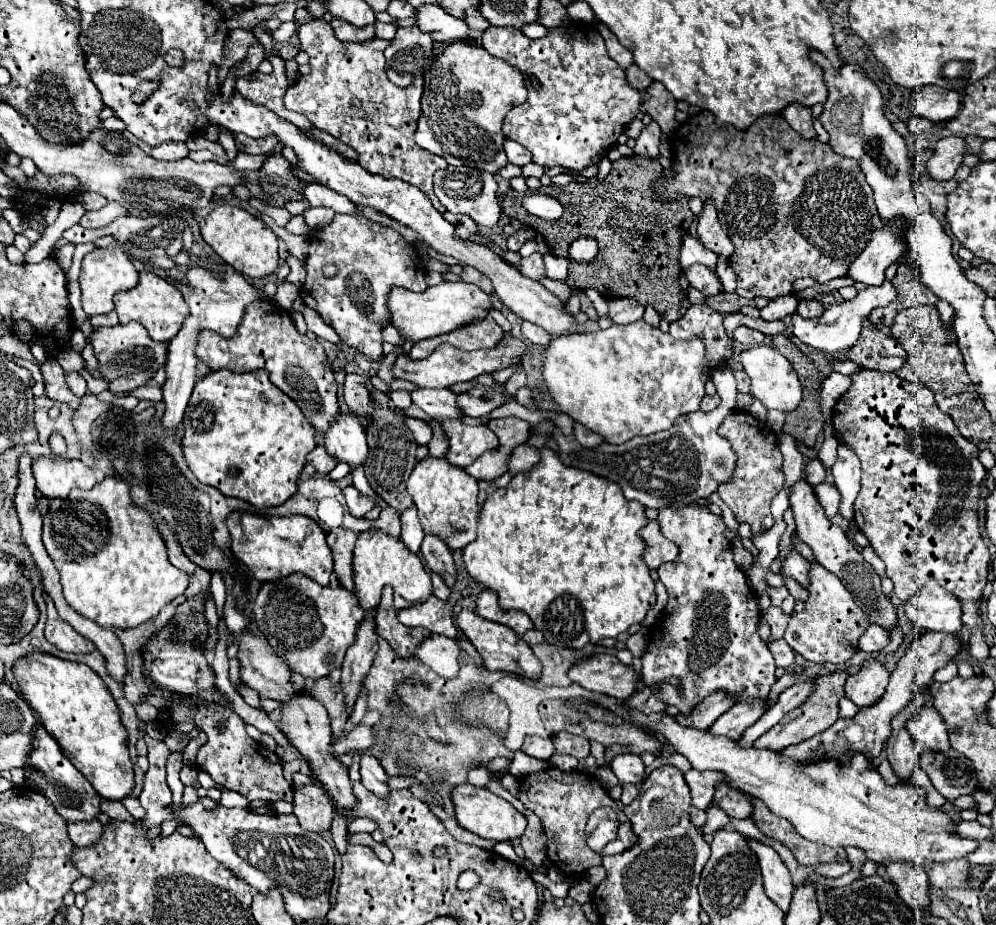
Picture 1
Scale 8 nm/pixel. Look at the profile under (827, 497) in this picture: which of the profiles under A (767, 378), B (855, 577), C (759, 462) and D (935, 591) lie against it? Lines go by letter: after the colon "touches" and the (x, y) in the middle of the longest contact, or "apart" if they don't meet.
A: apart
B: touches (820, 504)
C: apart
D: apart

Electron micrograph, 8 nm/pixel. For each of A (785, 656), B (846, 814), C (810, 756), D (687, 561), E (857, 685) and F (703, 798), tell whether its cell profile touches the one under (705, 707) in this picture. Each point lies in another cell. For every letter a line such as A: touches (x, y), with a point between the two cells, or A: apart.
A: apart
B: touches (688, 726)
C: apart
D: touches (708, 696)
E: apart
F: apart

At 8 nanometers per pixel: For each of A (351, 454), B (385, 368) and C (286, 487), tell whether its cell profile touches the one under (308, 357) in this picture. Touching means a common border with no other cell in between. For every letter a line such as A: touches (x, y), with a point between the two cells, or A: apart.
A: touches (330, 425)
B: apart
C: touches (279, 390)

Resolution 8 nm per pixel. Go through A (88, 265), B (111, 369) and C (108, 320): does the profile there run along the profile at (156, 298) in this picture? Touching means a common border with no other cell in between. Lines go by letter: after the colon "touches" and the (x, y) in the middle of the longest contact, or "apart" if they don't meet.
A: touches (124, 289)
B: touches (146, 330)
C: touches (117, 316)

